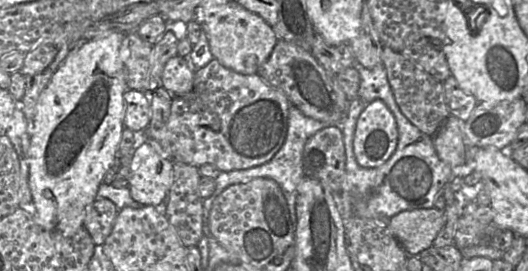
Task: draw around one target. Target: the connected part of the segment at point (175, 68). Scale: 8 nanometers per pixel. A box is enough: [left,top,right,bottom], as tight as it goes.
[161,55,195,96]

